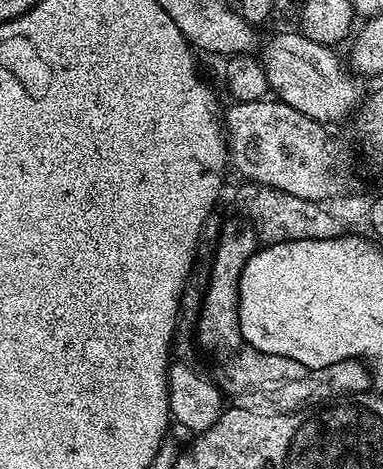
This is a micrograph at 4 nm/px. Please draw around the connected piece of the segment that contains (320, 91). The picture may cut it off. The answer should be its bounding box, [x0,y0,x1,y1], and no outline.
[261,31,365,123]

